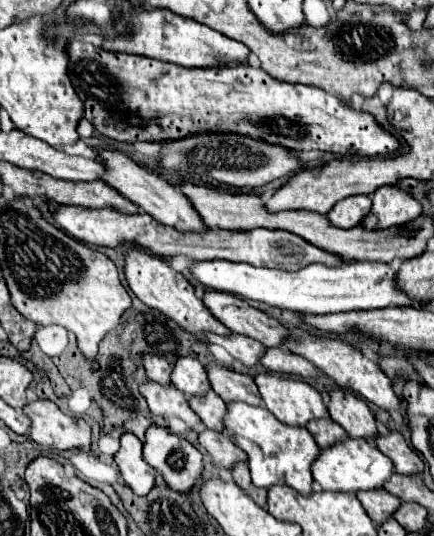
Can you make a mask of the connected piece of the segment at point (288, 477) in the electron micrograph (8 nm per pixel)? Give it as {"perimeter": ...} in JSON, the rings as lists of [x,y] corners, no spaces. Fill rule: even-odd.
{"perimeter":[[[246,403],[228,405],[224,425],[230,439],[234,437],[234,443],[248,455],[252,483],[256,487],[268,489],[272,485],[288,485],[306,497],[314,491],[312,463],[318,459],[320,449],[306,427],[284,425],[278,419],[274,419],[264,407],[250,407]]]}

